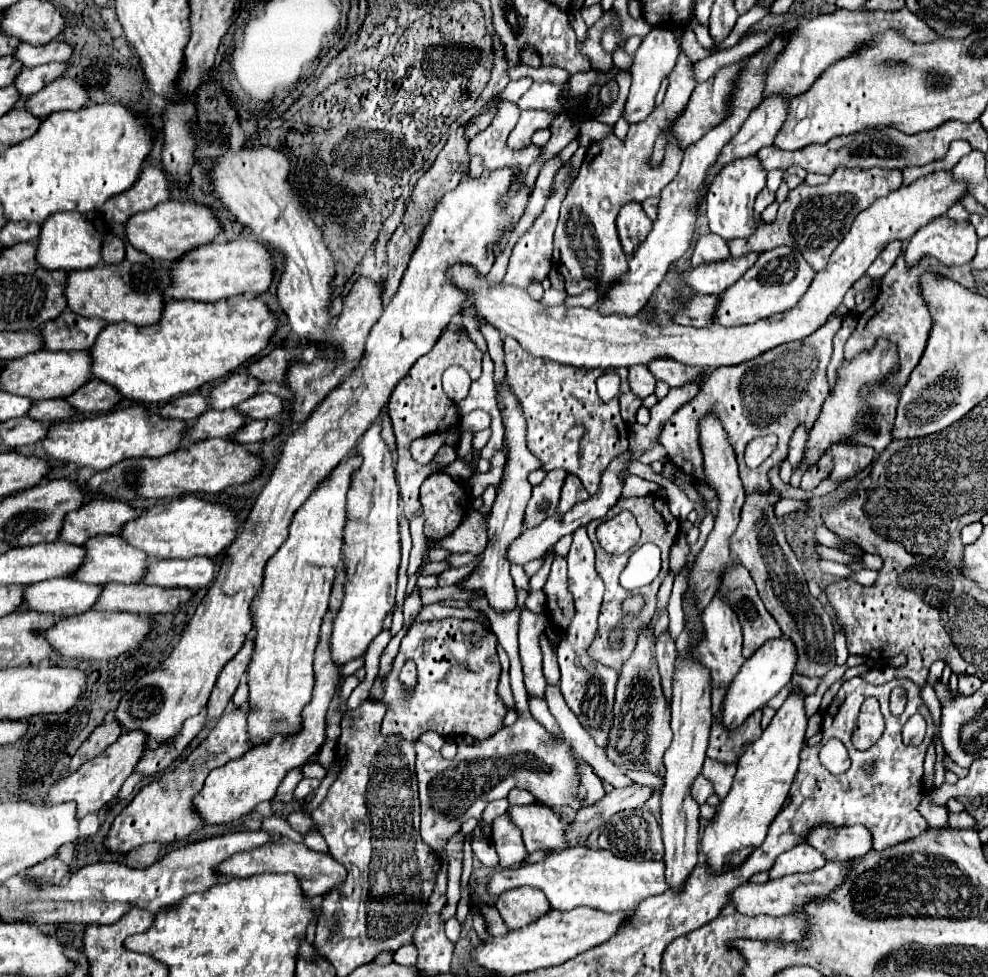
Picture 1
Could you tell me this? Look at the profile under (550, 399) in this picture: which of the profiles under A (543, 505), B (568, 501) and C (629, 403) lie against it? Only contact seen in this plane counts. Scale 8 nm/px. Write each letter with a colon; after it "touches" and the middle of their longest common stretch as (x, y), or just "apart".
A: touches (558, 468)
B: touches (576, 477)
C: touches (620, 414)

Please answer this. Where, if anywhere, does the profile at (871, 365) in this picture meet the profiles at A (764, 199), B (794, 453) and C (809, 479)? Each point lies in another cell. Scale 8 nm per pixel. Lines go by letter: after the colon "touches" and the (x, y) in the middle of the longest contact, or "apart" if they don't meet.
A: apart
B: touches (804, 446)
C: touches (817, 459)

